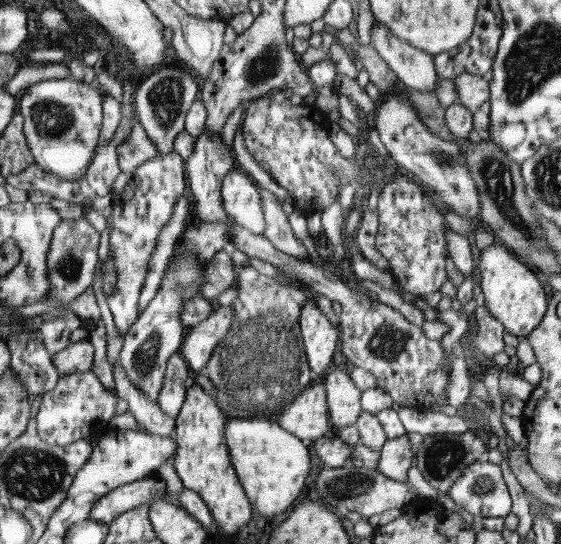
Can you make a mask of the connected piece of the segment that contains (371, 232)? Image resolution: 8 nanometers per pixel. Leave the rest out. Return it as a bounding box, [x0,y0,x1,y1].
[355,207,389,271]

